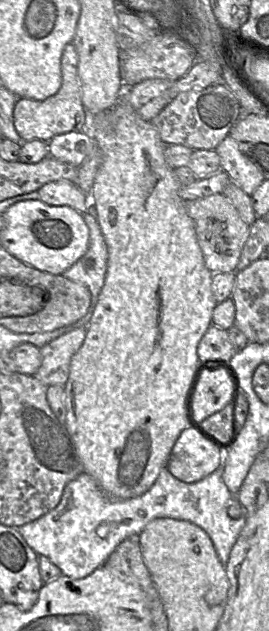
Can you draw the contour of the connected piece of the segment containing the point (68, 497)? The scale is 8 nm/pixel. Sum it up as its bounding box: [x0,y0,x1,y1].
[16,465,246,578]

